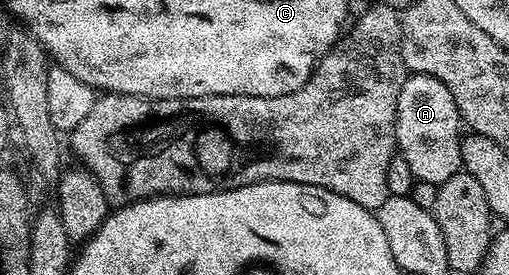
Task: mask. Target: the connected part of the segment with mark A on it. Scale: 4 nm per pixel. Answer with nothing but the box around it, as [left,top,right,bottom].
[397,74,463,184]

